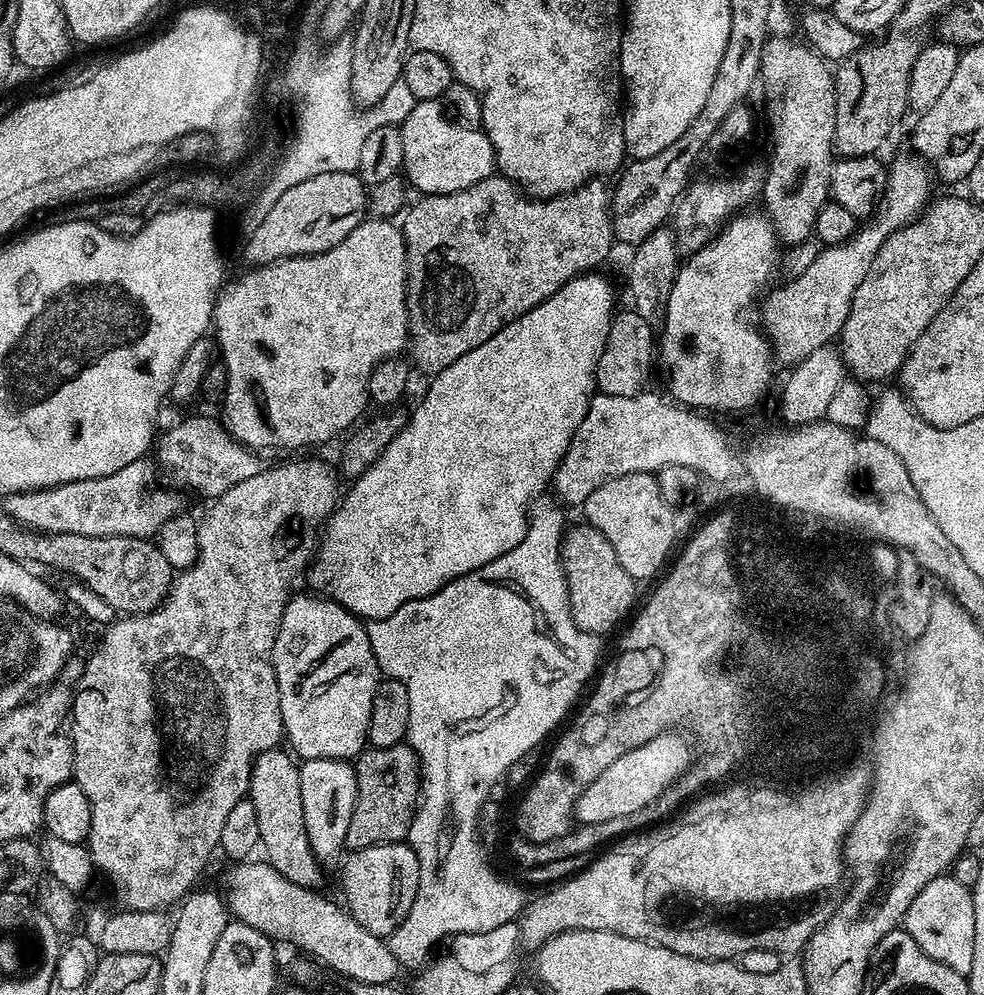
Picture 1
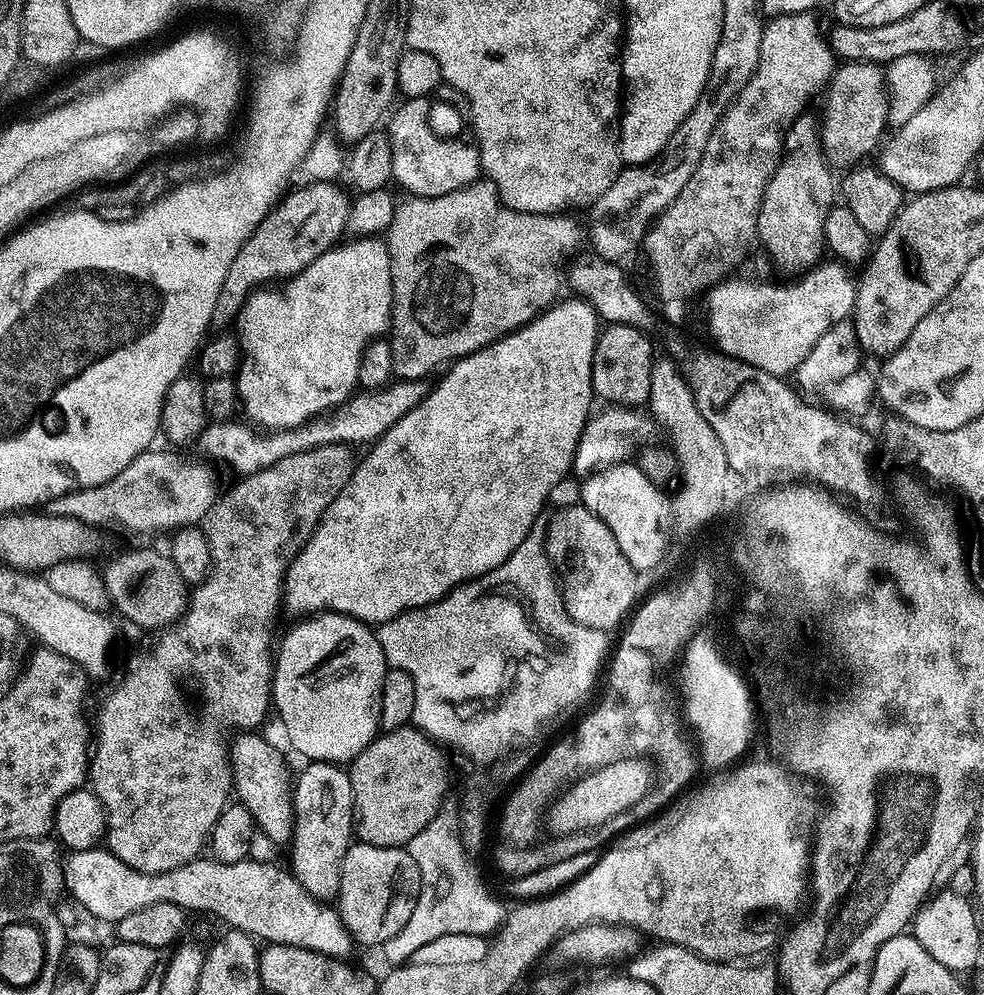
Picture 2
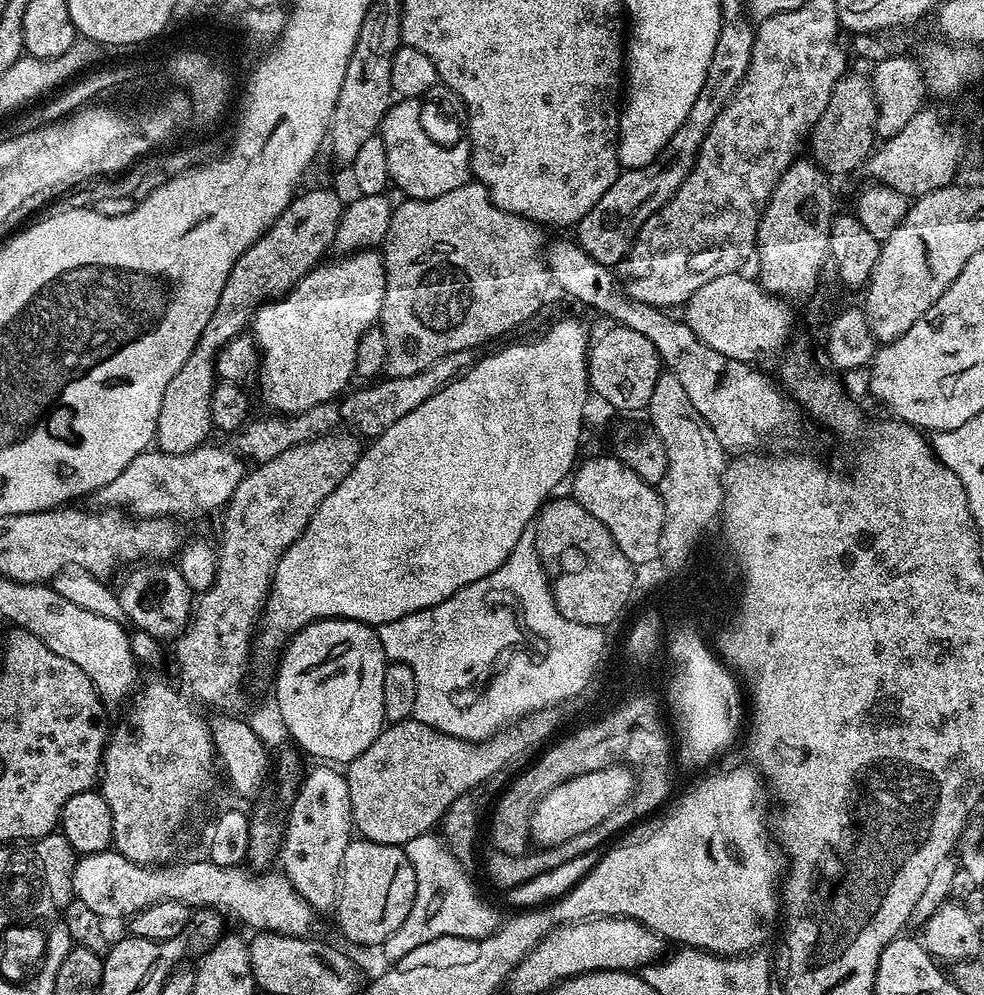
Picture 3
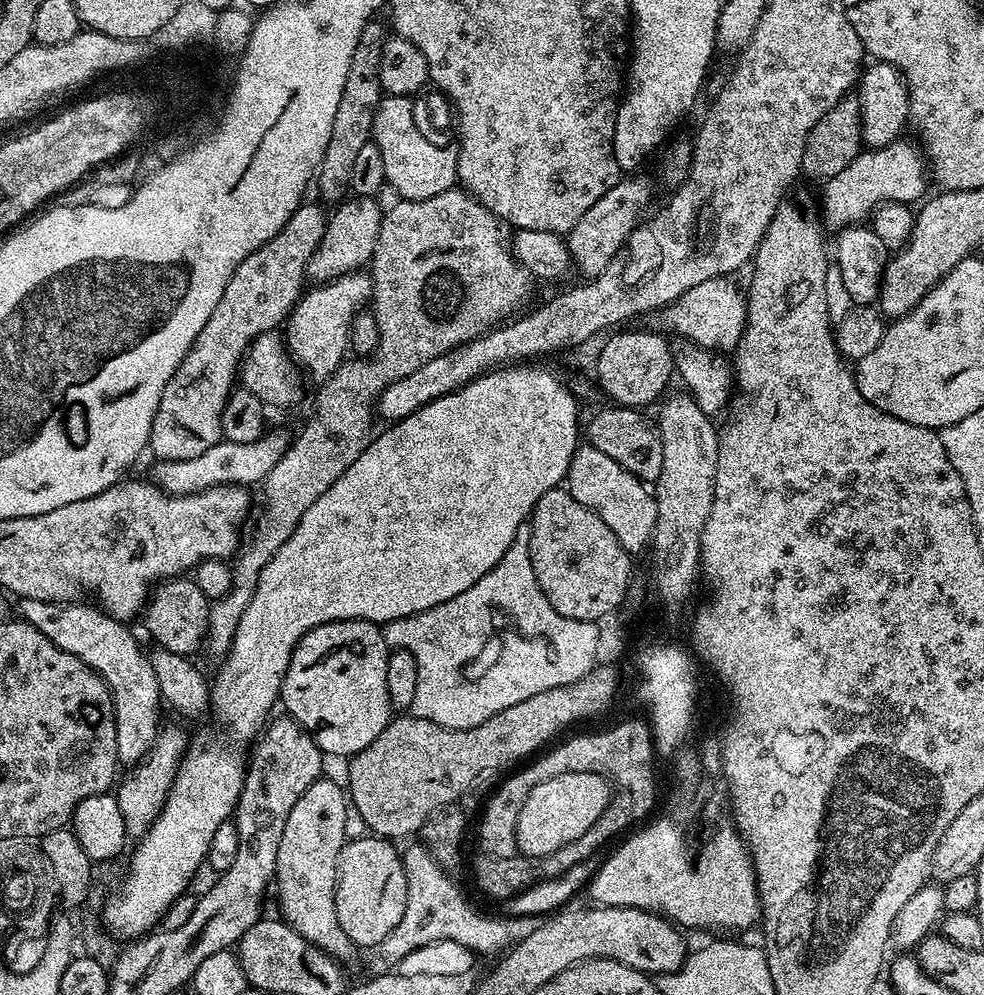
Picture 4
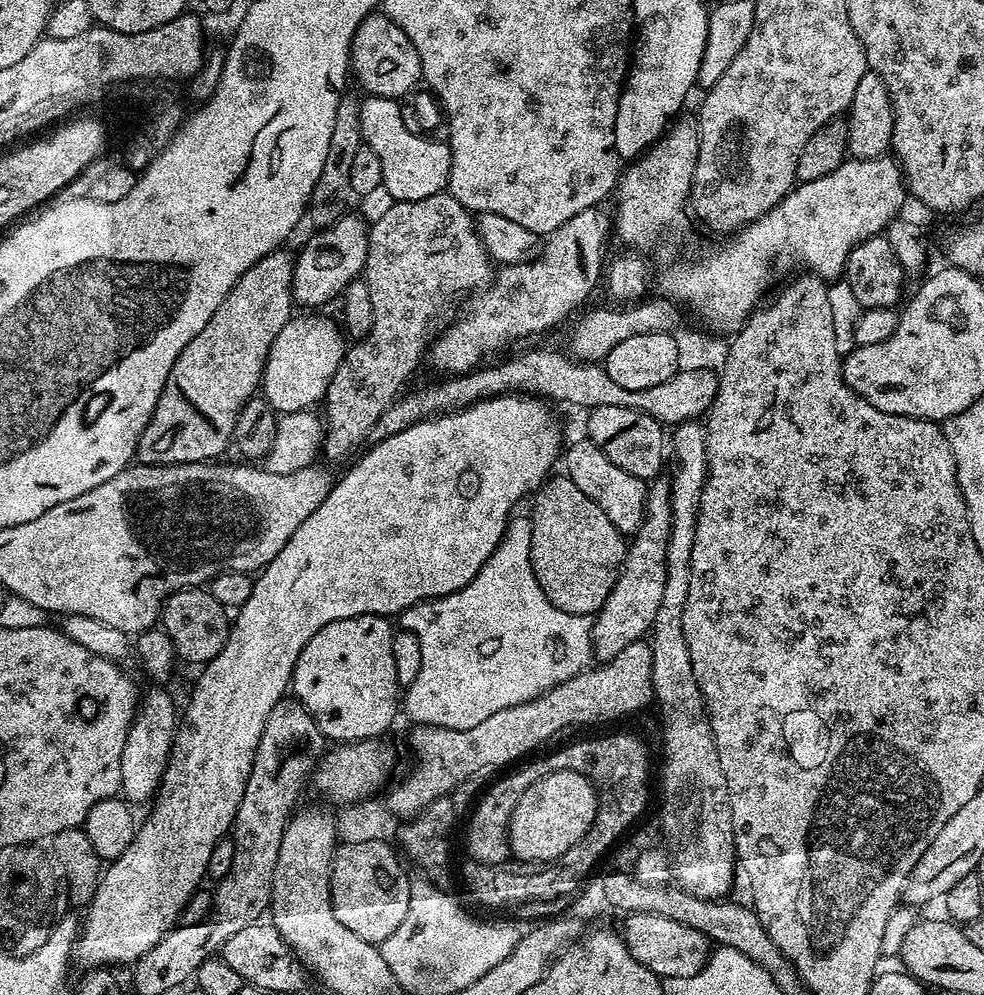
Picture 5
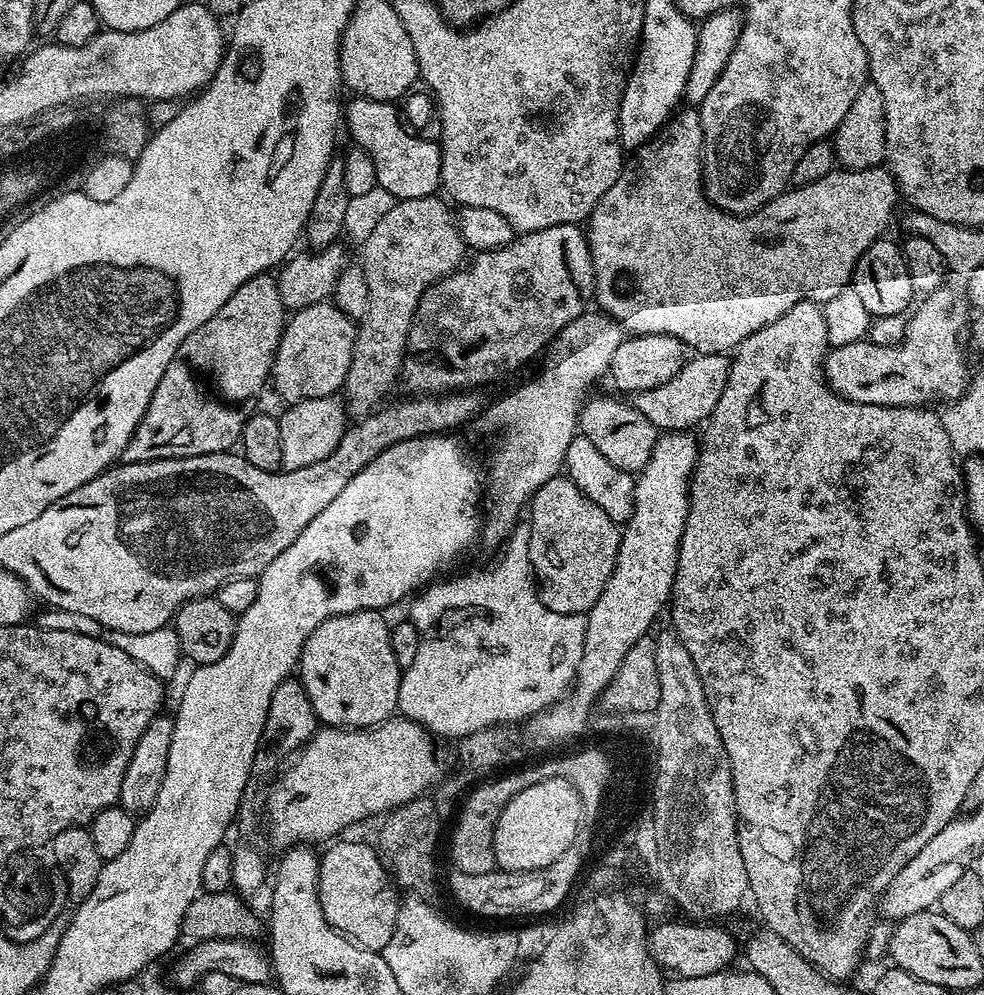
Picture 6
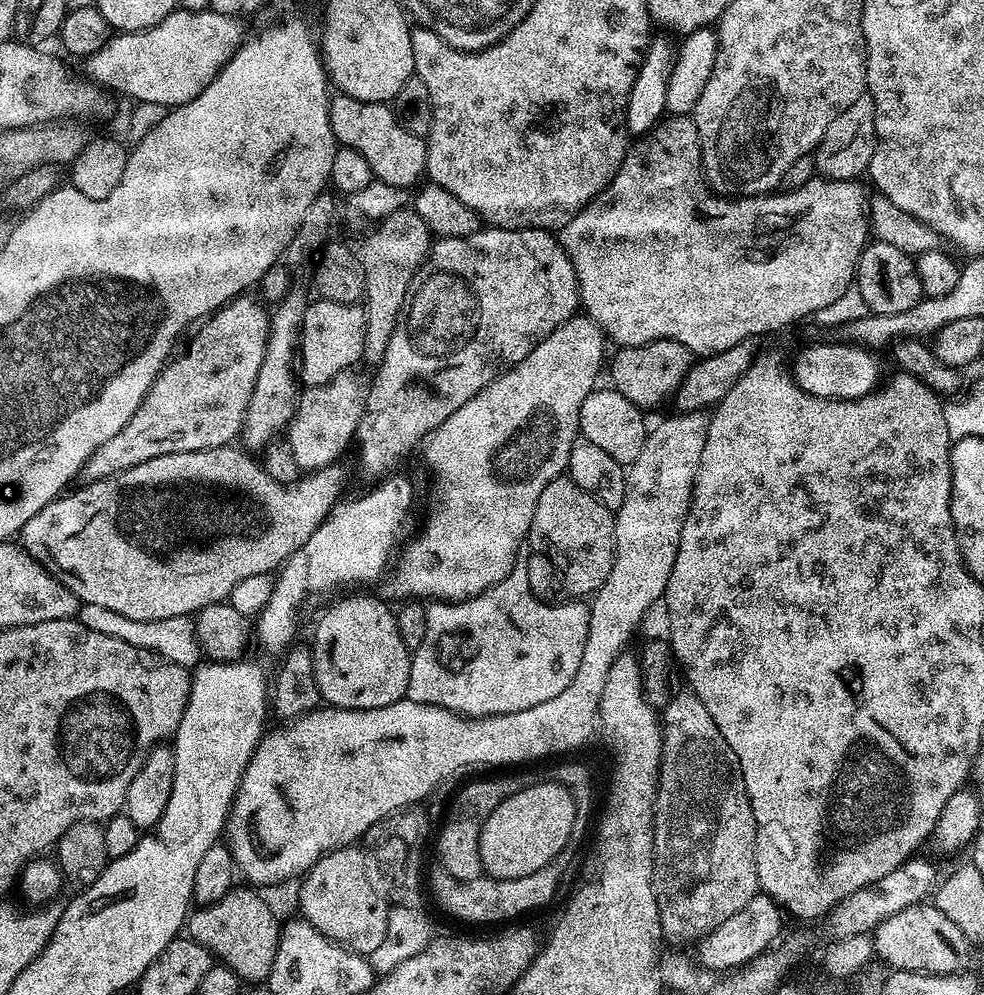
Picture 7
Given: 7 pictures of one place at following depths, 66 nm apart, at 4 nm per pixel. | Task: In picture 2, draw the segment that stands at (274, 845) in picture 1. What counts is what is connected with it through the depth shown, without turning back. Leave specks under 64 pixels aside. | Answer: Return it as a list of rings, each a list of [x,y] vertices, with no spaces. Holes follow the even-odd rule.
[[[254,736],[250,750],[233,755],[233,789],[239,803],[251,812],[259,833],[278,846],[289,845],[295,836],[295,812],[293,810],[294,776],[279,750],[264,739]]]

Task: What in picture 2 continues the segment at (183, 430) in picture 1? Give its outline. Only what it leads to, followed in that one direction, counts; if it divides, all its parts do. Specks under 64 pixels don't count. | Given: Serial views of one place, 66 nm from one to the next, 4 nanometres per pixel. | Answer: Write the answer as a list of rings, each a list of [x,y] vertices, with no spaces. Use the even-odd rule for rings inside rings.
[[[393,381],[387,388],[377,391],[360,392],[331,413],[316,416],[305,424],[290,429],[281,429],[272,433],[257,432],[249,425],[242,425],[234,420],[211,421],[197,436],[199,450],[218,462],[226,462],[230,467],[245,476],[265,469],[281,461],[282,458],[294,457],[306,450],[320,448],[330,444],[375,443],[390,426],[398,422],[422,400],[428,393],[423,381]]]

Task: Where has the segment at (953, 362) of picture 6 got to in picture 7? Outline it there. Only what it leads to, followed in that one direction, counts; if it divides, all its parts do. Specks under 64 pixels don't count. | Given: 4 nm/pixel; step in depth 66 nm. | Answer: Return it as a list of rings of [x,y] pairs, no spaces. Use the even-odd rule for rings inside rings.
[[[855,343],[812,344],[796,356],[792,372],[796,385],[808,394],[827,400],[857,400],[877,391],[880,380],[880,364],[869,349]]]

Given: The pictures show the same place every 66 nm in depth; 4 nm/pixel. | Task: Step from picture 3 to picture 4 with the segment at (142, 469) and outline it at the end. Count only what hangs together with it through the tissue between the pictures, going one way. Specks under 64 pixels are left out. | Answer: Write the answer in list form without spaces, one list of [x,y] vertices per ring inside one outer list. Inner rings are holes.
[[[269,431],[253,444],[235,444],[228,440],[214,445],[206,454],[189,460],[161,460],[155,466],[151,479],[165,490],[176,494],[201,492],[203,488],[213,488],[215,484],[259,485],[268,472],[278,463],[290,445],[289,438],[280,432]]]

